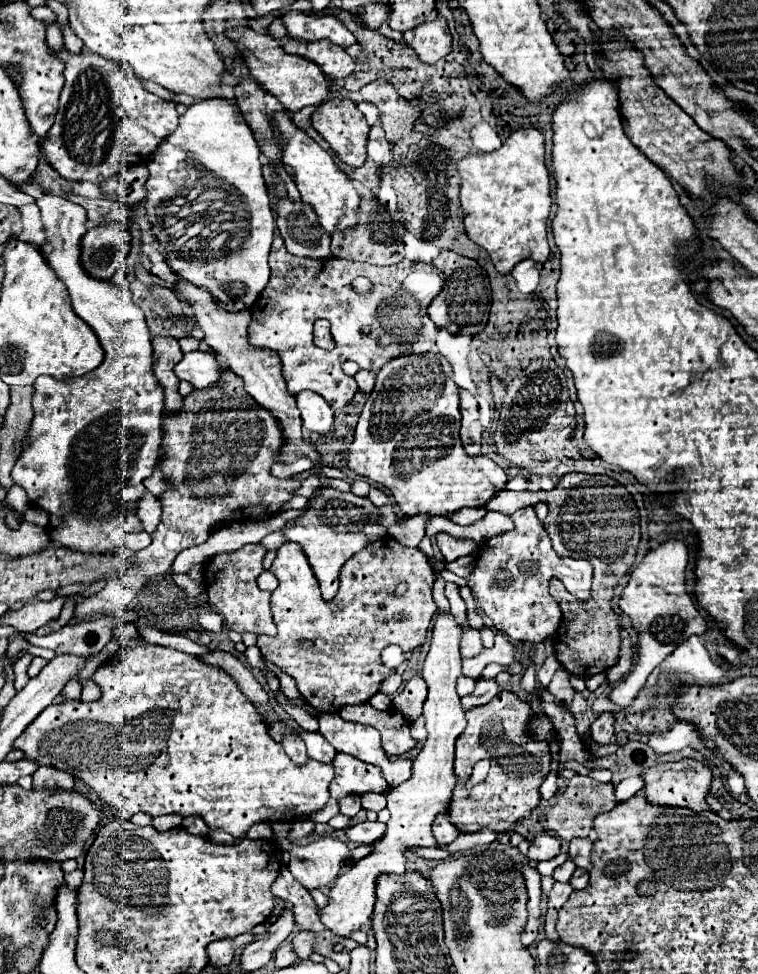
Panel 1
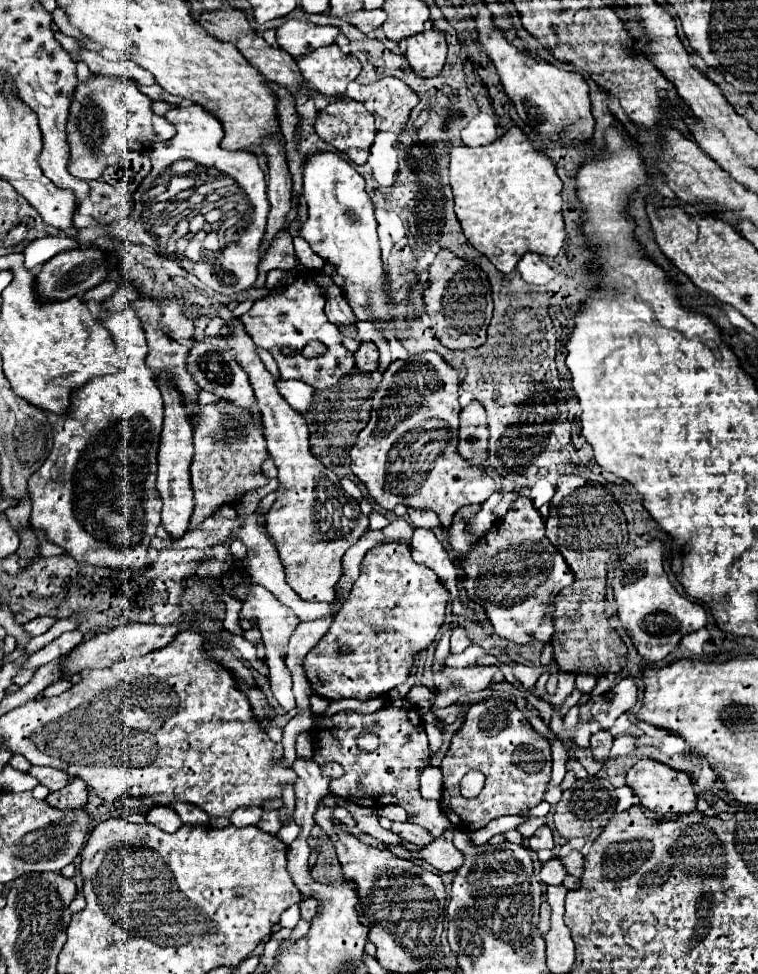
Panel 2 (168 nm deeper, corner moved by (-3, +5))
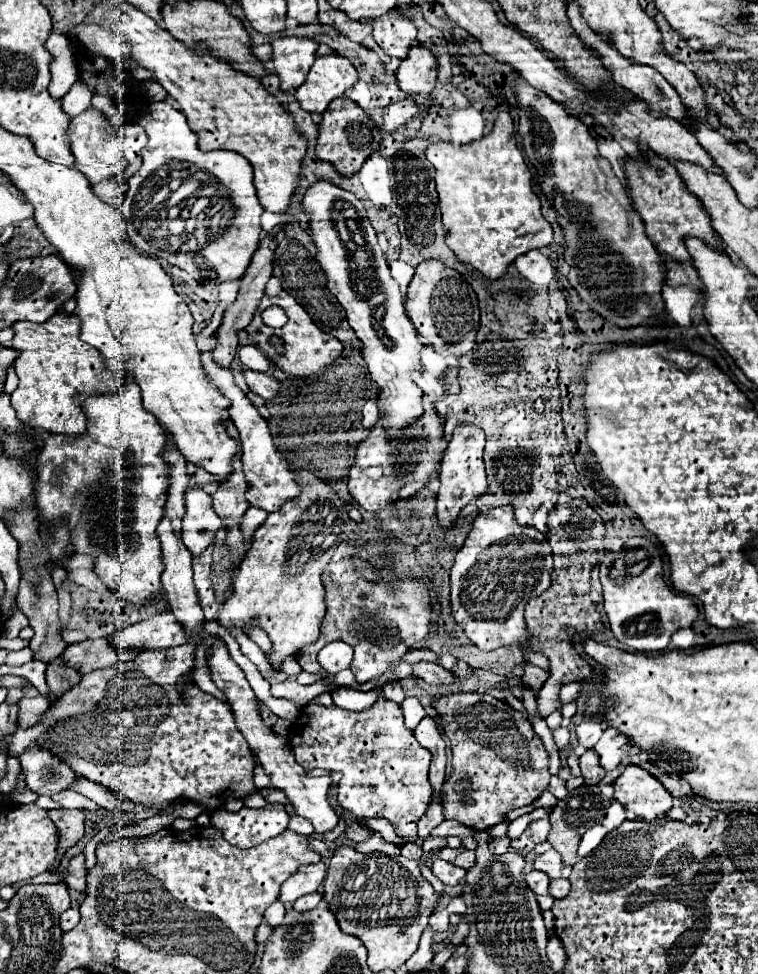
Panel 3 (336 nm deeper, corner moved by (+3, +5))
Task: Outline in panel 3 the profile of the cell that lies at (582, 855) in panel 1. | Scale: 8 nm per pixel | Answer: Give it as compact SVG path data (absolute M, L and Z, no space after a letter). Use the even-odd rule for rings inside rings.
M550 849L550 851L542 853L542 855L538 855L536 861L534 861L534 869L540 869L540 871L548 873L552 879L562 877L562 867L564 865L562 865L560 853L556 849Z

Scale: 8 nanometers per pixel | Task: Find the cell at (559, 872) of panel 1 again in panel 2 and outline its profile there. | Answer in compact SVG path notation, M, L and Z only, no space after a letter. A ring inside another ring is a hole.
M556 859L544 863L540 869L540 881L546 885L560 885L564 877L566 877L566 869Z

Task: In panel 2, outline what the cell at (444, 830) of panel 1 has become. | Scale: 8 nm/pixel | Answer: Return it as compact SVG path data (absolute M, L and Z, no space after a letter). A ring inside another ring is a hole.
M444 831L444 835L440 835L434 843L426 845L422 851L418 851L414 855L424 859L426 863L430 863L434 869L438 869L442 873L458 871L464 863L464 855L452 845L452 833L454 831Z

